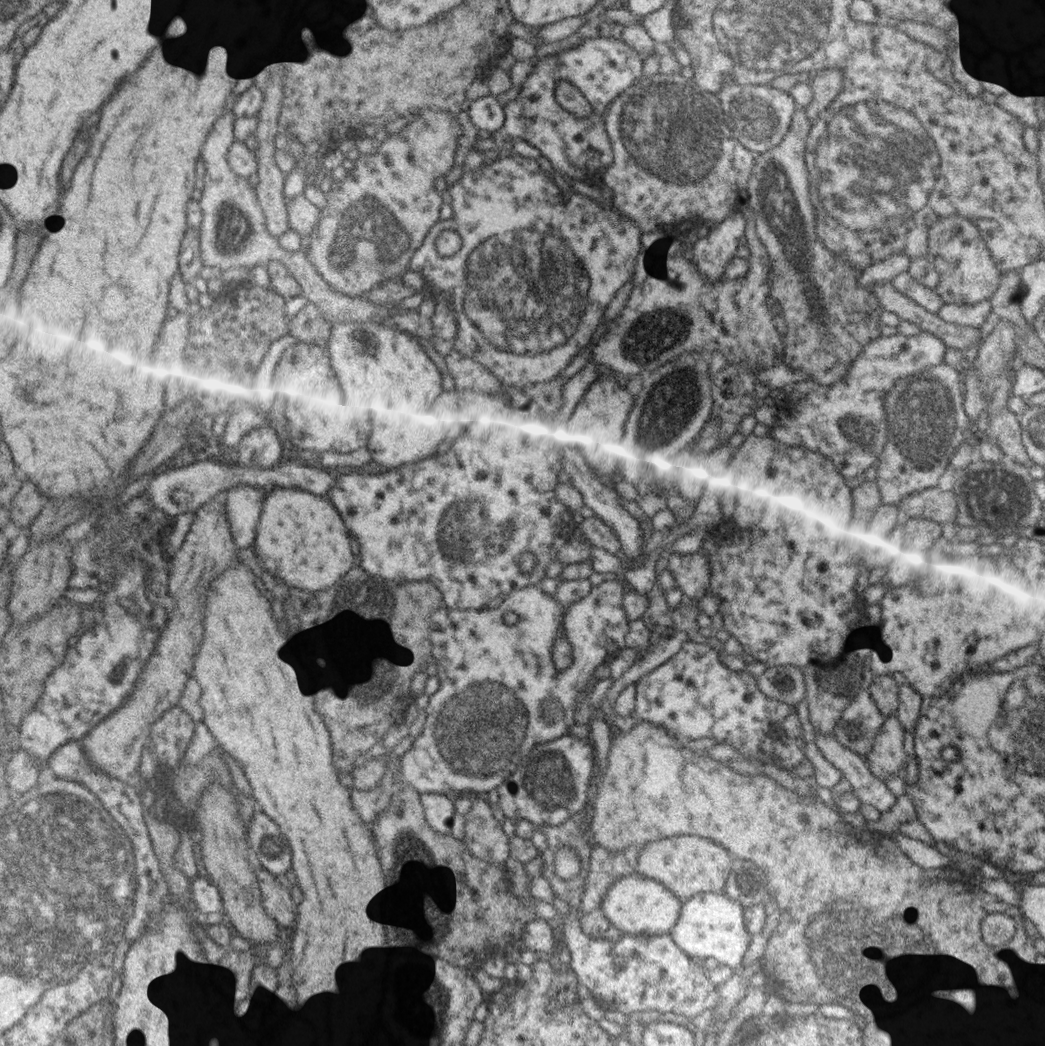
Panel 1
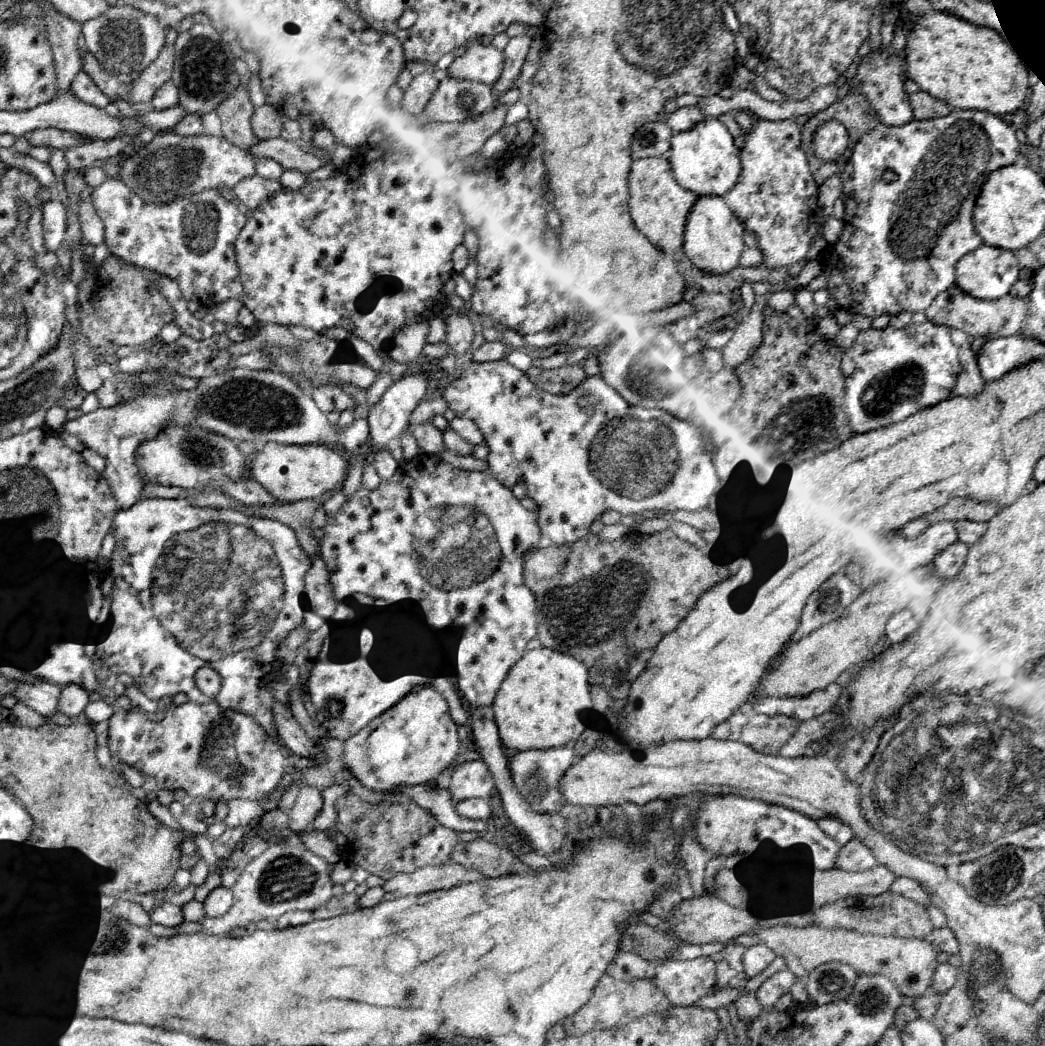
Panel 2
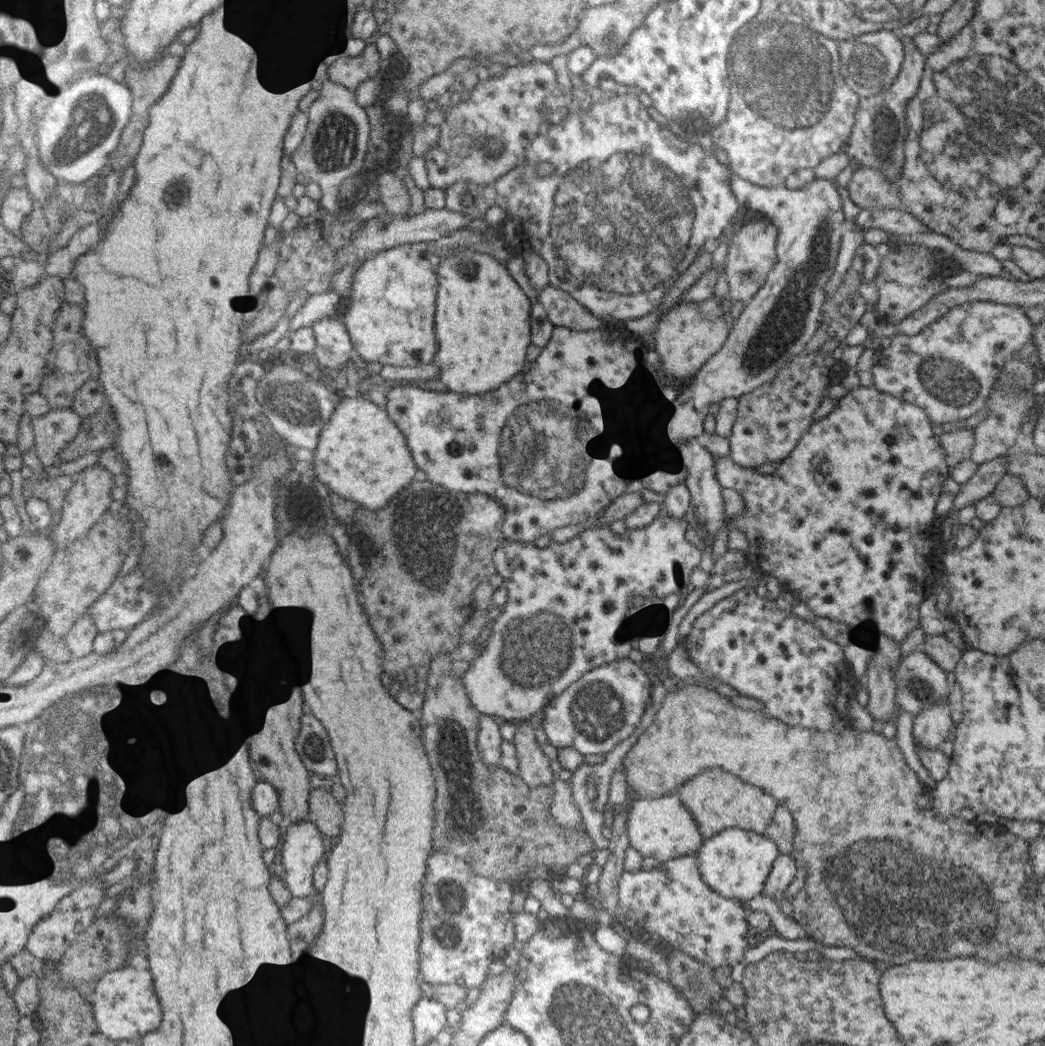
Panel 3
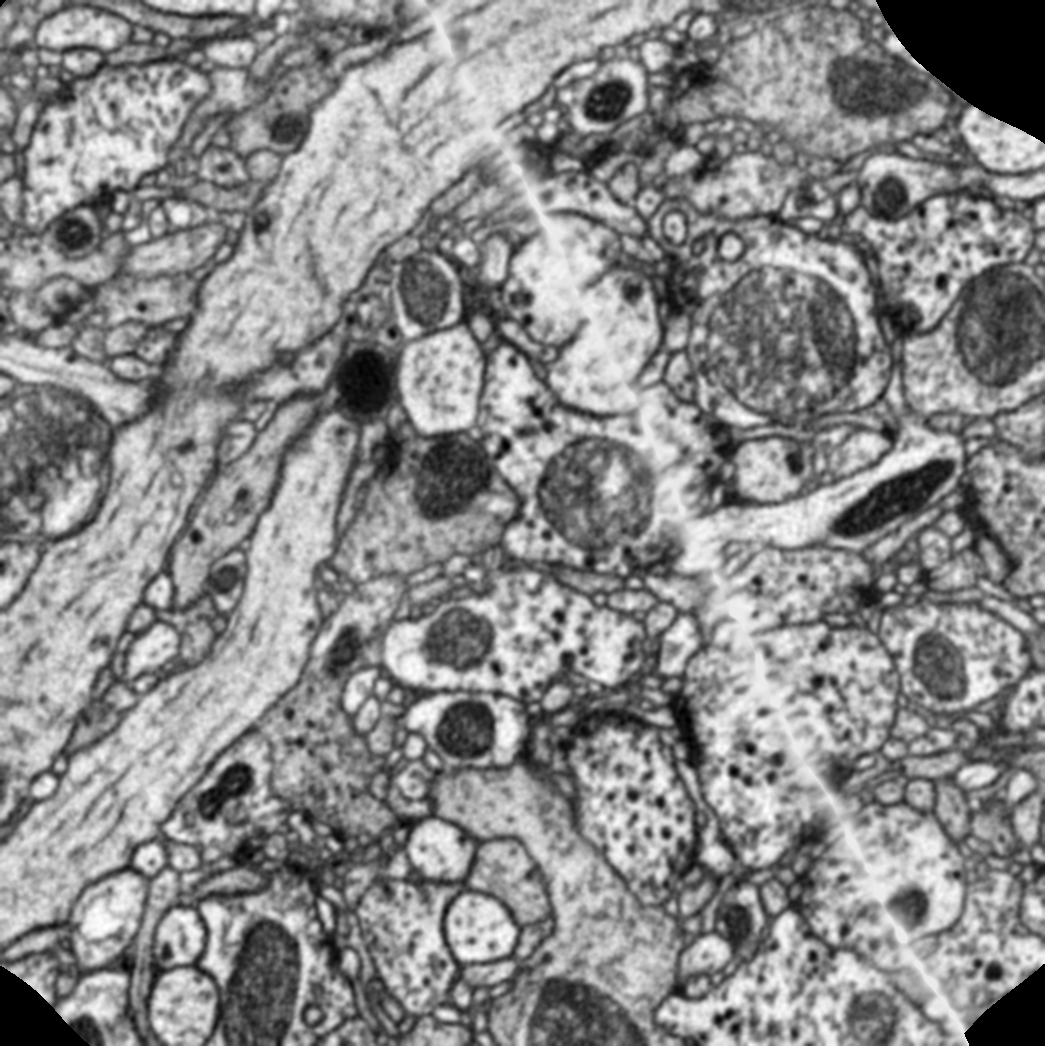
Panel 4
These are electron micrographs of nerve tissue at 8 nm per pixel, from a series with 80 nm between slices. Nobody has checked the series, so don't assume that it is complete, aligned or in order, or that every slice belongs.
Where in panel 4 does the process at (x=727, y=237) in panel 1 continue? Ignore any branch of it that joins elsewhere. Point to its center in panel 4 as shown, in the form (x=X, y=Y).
(x=924, y=466)

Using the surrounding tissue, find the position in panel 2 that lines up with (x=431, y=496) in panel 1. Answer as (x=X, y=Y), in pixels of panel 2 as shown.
(x=444, y=601)

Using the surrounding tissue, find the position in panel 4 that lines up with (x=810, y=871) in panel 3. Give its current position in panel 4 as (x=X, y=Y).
(x=534, y=984)

